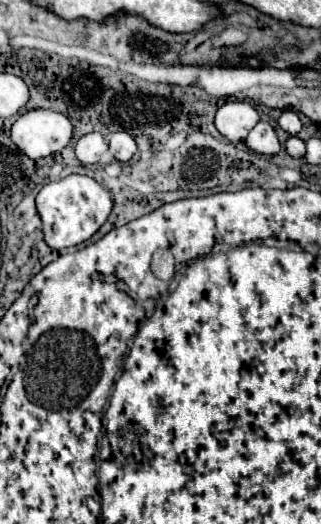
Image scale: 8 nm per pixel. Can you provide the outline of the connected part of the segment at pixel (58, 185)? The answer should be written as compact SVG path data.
M69 174L57 182L45 184L37 194L37 212L43 220L45 242L55 250L77 246L89 240L109 218L111 210L113 210L111 192L91 176Z

